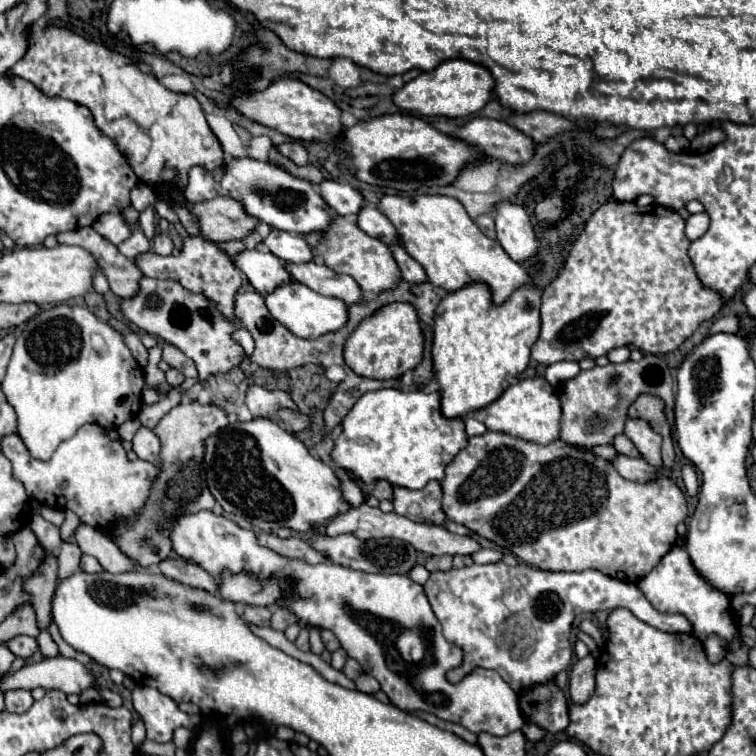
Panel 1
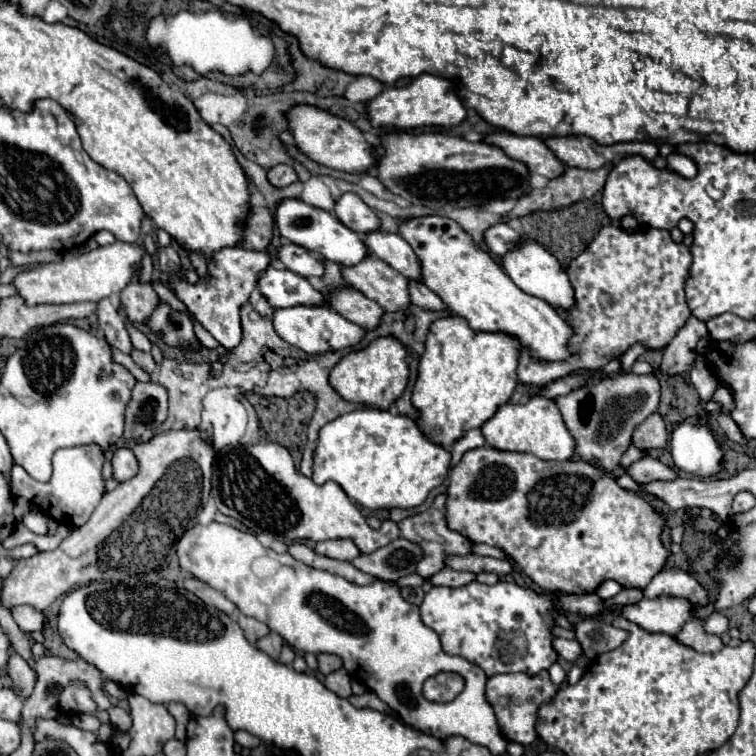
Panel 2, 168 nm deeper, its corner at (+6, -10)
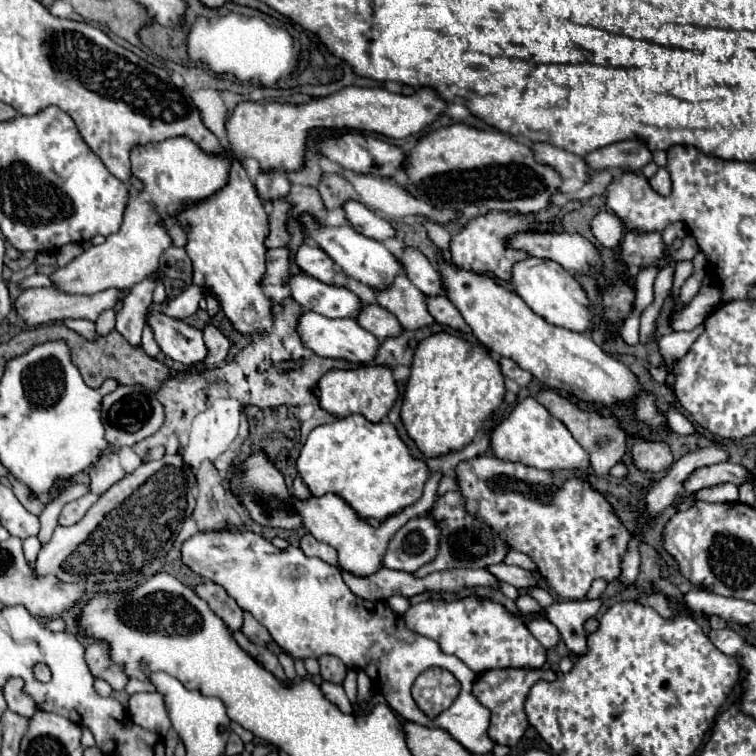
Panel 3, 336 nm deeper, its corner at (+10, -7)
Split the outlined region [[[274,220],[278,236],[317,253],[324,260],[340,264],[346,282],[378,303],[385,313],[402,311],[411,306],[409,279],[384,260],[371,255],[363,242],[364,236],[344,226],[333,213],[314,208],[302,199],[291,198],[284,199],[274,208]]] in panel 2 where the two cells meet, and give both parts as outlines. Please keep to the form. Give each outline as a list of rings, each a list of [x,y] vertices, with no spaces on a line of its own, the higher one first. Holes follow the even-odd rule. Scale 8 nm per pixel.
[[[284,199],[274,208],[274,220],[278,236],[317,253],[324,260],[336,262],[340,267],[356,266],[366,256],[371,255],[363,242],[364,236],[344,226],[333,213],[314,208],[302,199]]]
[[[373,255],[352,267],[341,267],[348,284],[374,300],[385,313],[398,312],[411,306],[409,279],[399,274],[384,260]]]

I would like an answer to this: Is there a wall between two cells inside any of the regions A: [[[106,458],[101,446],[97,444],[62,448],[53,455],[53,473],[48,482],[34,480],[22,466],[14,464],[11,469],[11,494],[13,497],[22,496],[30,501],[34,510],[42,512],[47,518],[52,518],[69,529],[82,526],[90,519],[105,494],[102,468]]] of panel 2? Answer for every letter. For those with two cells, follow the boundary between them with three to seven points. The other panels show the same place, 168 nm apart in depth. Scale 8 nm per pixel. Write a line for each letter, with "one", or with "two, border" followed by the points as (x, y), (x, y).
A: one

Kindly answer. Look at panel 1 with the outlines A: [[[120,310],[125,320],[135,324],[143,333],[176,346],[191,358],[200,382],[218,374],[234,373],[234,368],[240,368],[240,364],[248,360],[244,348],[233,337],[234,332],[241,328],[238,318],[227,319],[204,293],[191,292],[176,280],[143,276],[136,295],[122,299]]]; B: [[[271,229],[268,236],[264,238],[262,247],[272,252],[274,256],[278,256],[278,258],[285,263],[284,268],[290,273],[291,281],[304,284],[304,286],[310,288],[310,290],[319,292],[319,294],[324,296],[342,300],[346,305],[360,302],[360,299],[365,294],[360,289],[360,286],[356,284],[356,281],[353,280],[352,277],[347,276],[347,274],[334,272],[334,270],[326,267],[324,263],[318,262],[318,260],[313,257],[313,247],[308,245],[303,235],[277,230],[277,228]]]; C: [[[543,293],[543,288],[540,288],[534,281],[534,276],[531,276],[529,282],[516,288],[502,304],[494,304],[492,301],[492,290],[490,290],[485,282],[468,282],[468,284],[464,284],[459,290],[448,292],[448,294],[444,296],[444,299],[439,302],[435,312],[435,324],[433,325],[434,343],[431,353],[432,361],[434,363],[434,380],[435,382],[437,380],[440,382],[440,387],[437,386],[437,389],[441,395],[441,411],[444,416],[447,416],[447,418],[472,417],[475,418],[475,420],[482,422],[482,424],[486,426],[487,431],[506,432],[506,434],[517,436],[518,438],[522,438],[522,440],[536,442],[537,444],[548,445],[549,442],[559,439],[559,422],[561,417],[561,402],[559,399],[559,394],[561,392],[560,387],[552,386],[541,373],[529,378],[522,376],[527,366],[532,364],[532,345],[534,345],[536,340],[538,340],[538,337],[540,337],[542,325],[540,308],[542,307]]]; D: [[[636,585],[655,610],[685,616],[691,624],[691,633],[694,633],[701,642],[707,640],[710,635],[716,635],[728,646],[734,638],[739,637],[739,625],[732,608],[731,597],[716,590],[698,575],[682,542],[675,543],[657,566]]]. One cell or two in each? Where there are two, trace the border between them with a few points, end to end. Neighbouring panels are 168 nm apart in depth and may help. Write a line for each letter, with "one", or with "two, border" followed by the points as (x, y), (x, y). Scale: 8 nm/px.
A: one
B: two, border (313, 258), (299, 263), (285, 263)
C: two, border (521, 376), (517, 376), (495, 399), (482, 407), (469, 411), (465, 416)
D: one

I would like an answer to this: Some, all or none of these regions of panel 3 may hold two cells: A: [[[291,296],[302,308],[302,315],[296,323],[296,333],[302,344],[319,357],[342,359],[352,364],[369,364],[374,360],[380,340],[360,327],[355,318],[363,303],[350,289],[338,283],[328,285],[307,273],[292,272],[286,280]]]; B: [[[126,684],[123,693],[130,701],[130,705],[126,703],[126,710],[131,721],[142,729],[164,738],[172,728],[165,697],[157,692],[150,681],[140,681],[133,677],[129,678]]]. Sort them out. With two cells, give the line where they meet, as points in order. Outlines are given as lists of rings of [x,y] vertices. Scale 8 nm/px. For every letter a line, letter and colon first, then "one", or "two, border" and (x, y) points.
A: two, border (303, 310), (314, 310), (331, 317), (354, 318)
B: two, border (156, 692), (138, 691), (127, 697)

